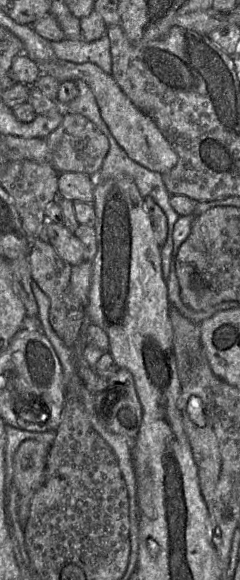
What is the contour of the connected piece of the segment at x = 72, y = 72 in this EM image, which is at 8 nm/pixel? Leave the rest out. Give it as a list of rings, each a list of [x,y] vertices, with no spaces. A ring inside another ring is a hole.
[[[57,58],[35,63],[42,74],[52,76],[60,83],[66,80],[80,79],[88,84],[95,96],[102,119],[118,144],[132,160],[161,174],[176,165],[178,156],[155,122],[132,103],[111,74],[107,74],[99,66],[90,62],[74,63]]]

